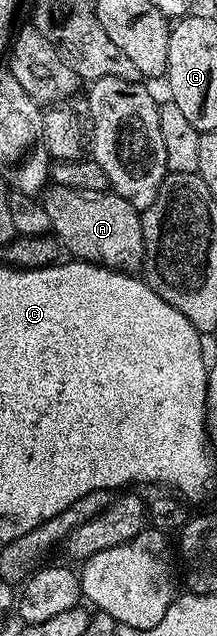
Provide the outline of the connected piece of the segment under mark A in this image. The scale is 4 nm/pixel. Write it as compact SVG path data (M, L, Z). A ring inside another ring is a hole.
M52 185L43 192L42 202L46 217L50 217L51 234L67 254L72 254L69 256L73 260L98 263L125 273L135 272L143 264L141 212L115 191L83 191Z

